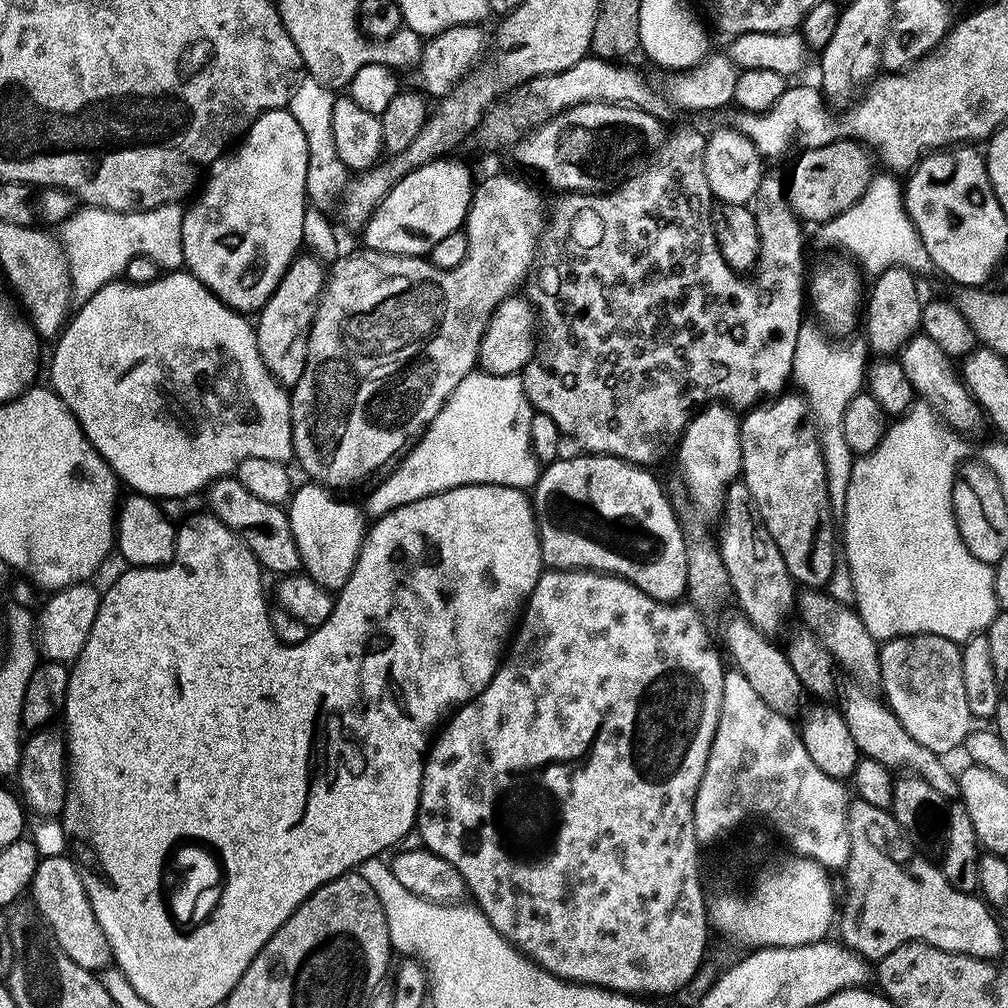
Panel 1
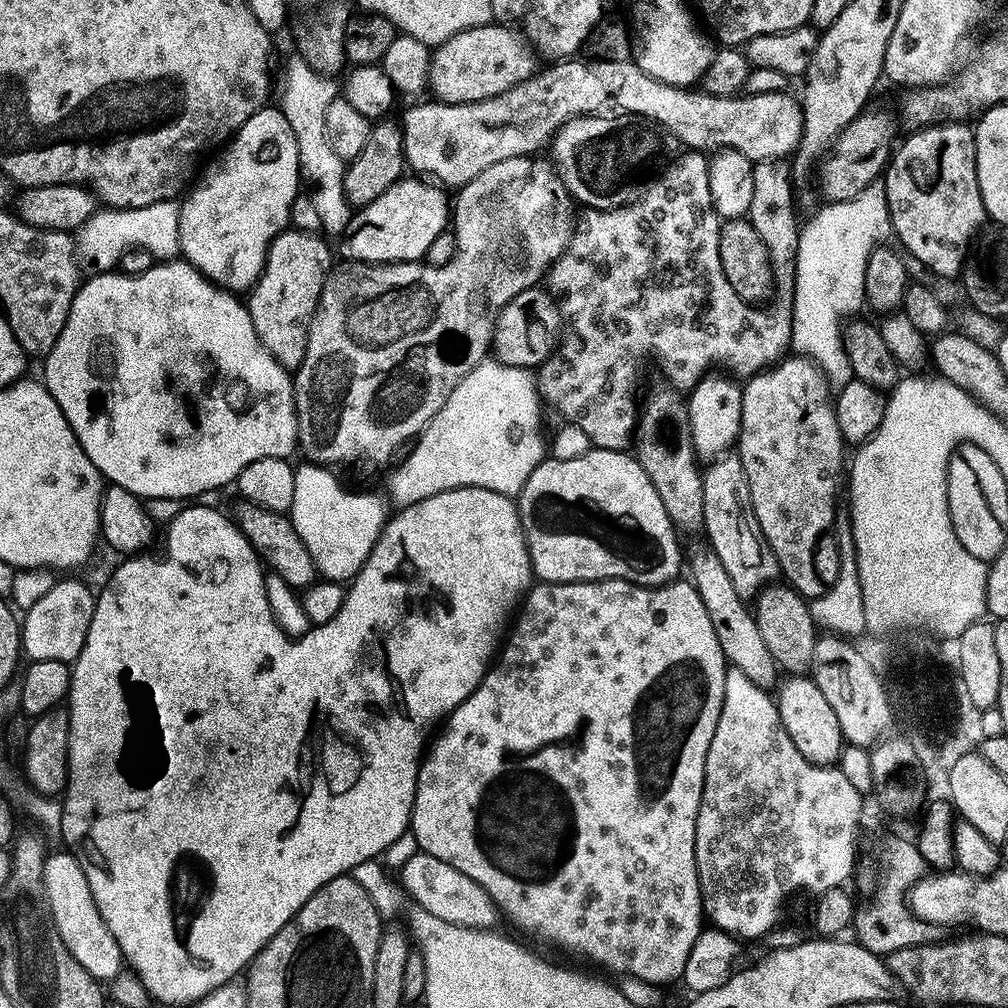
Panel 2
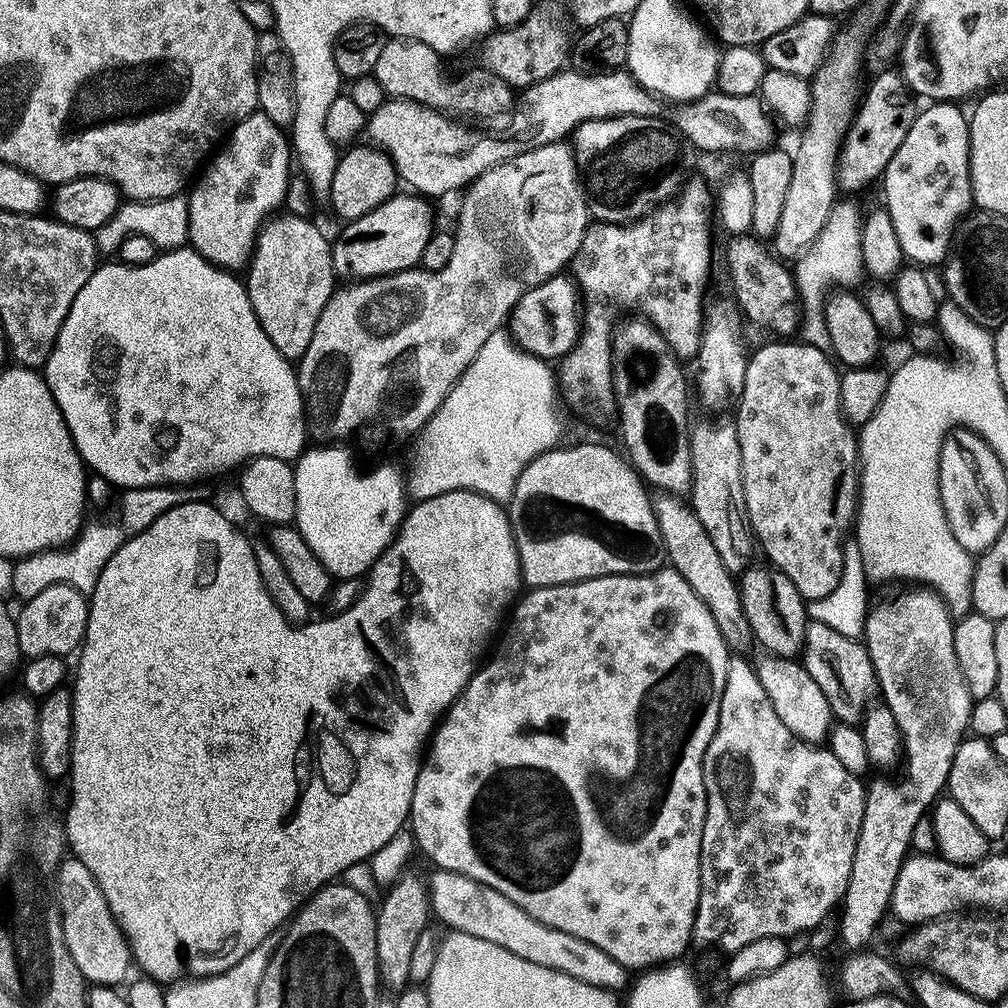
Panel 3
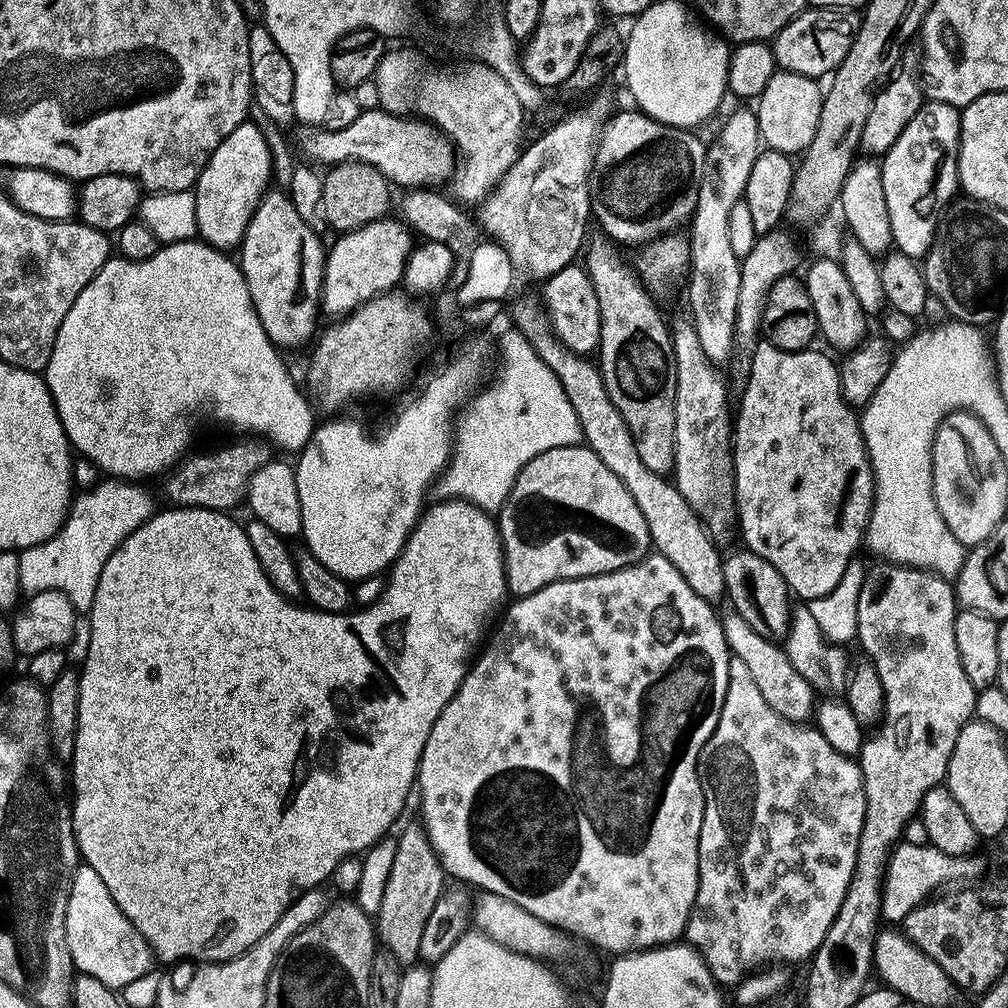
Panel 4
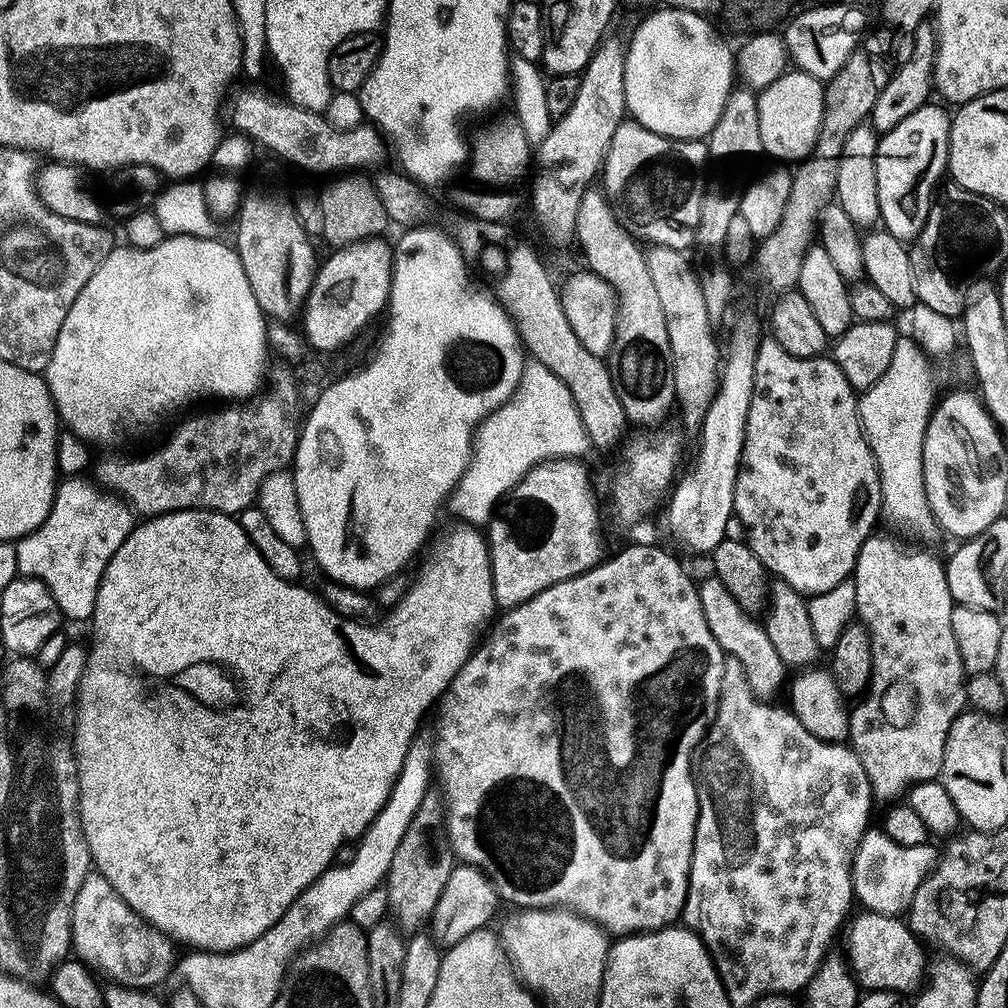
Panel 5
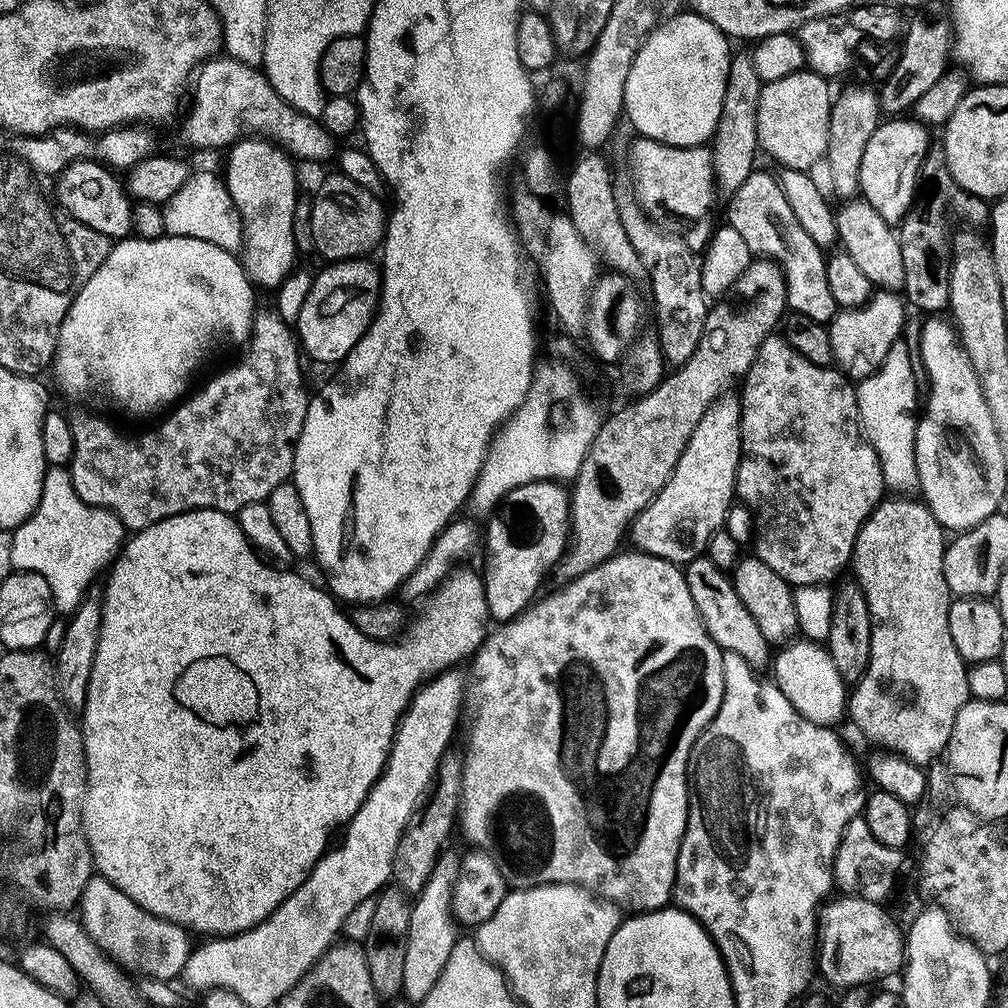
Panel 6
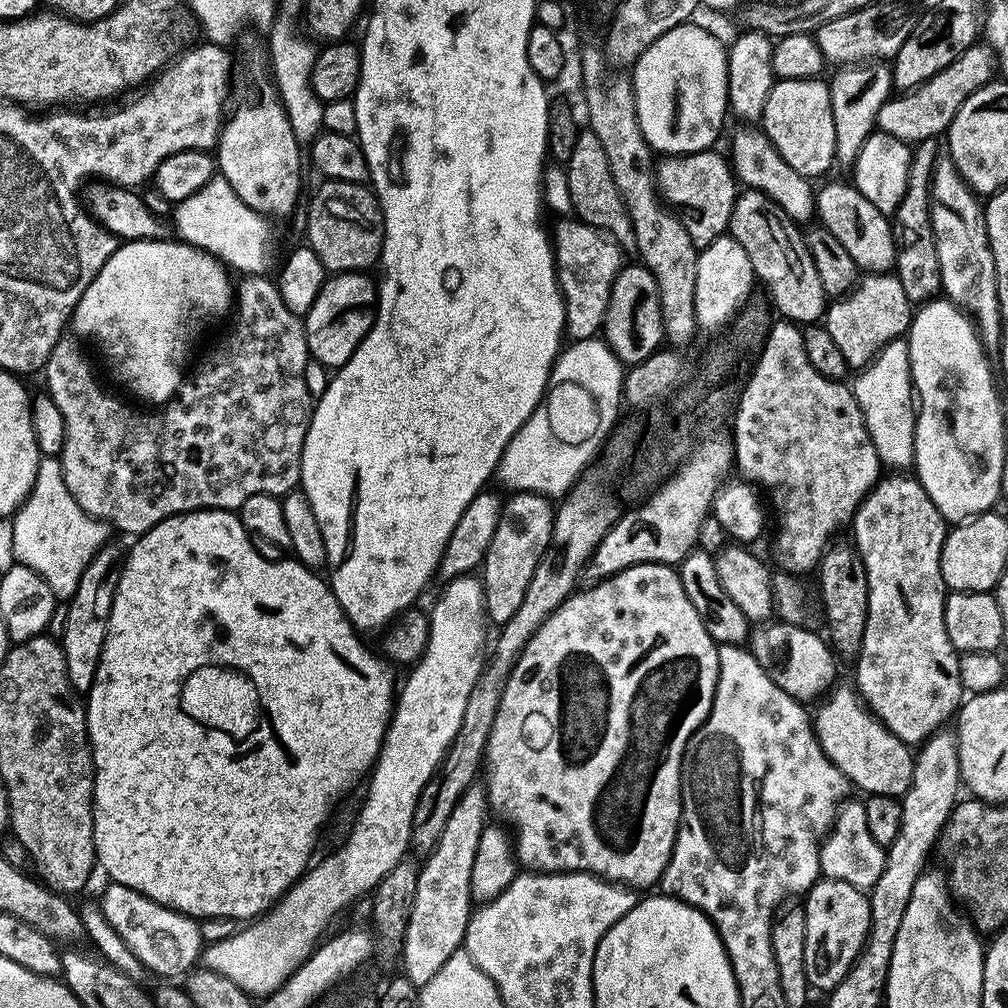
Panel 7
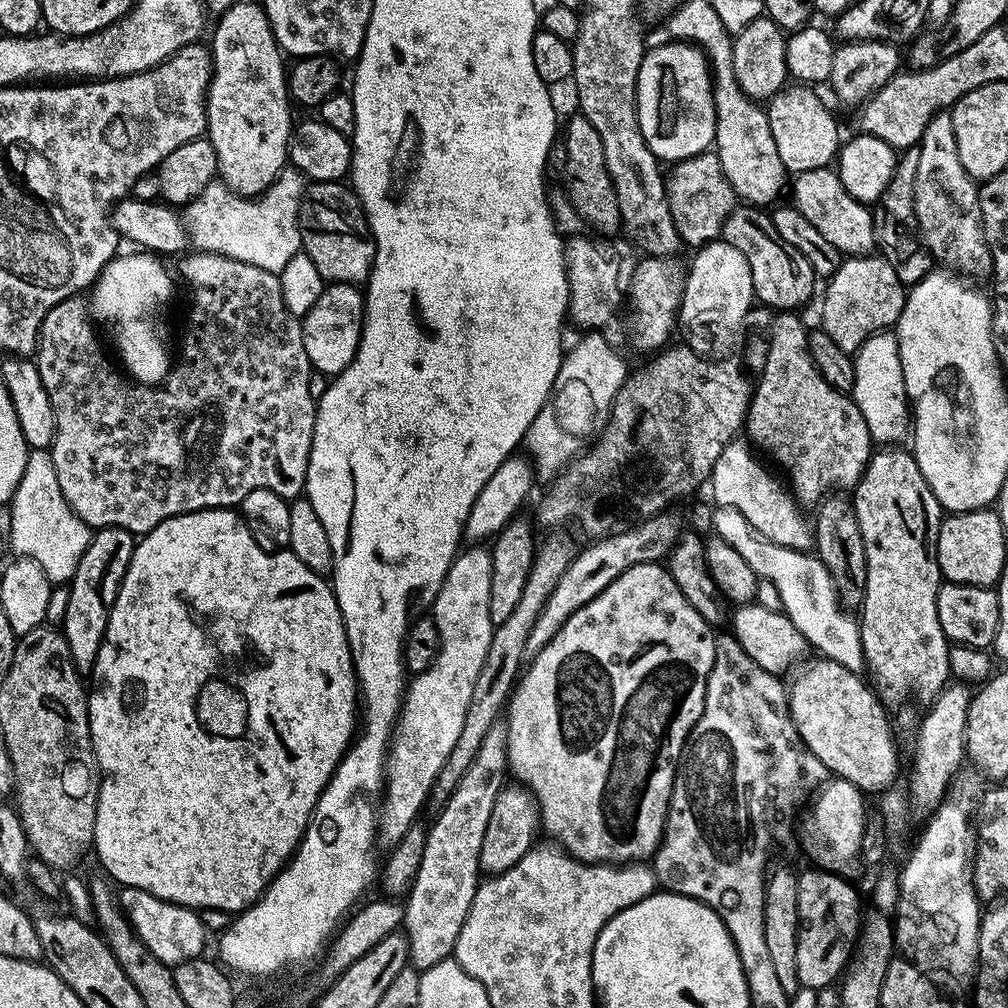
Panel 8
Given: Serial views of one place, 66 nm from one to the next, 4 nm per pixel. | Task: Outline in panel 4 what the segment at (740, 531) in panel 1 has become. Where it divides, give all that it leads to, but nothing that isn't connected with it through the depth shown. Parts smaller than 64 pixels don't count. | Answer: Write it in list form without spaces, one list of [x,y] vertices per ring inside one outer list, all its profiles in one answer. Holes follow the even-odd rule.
[[[673,323],[671,330],[676,363],[674,483],[682,498],[686,498],[688,505],[703,520],[709,536],[717,545],[724,546],[738,536],[736,486],[730,451],[729,385],[725,375],[723,378],[720,374],[721,369],[710,358],[706,358],[706,350],[702,350],[702,342],[698,340],[694,323]]]

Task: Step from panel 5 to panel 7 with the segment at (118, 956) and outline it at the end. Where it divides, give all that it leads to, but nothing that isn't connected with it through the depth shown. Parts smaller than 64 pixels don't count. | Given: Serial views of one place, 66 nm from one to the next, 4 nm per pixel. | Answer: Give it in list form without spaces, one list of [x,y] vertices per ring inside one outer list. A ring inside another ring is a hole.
[[[111,882],[105,885],[104,893],[98,896],[101,912],[105,915],[106,922],[113,927],[125,946],[144,964],[149,973],[164,976],[160,978],[180,978],[176,976],[183,977],[197,967],[202,956],[201,925],[193,917],[162,906],[130,886]]]

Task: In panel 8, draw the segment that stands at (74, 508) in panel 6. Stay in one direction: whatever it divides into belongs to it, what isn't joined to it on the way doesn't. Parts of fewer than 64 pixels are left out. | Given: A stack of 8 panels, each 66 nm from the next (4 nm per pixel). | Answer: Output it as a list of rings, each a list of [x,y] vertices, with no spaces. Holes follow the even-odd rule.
[[[29,451],[26,470],[18,482],[16,492],[12,495],[10,509],[12,508],[12,548],[16,551],[15,555],[20,558],[27,558],[38,562],[42,570],[48,575],[53,585],[63,585],[71,581],[74,570],[86,550],[86,546],[92,541],[93,529],[82,522],[74,514],[74,510],[66,502],[62,490],[58,486],[58,478],[54,474],[51,463],[46,462],[43,451]]]

